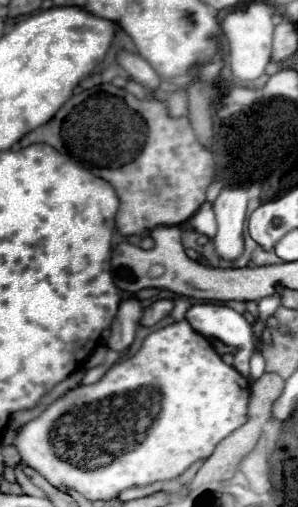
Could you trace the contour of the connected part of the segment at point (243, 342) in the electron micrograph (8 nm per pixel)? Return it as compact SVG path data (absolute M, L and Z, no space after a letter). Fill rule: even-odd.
M197 303L189 307L189 311L185 313L185 321L203 337L215 337L227 345L239 347L233 367L243 377L249 377L249 357L255 349L259 349L259 343L253 341L251 325L241 313L233 311L227 305Z

